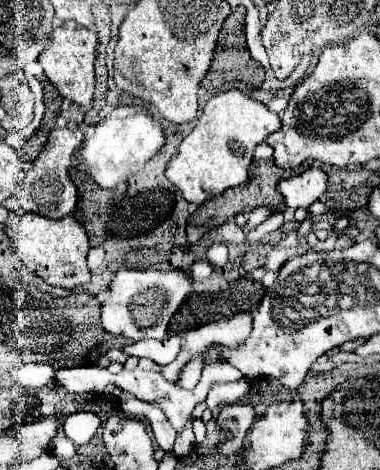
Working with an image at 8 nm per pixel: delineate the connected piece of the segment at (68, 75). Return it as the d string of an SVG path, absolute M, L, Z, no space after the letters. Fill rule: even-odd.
M66 20L62 26L54 28L50 44L38 56L46 76L56 86L56 90L64 98L92 98L94 96L94 50L98 38L92 30L76 24L74 20Z

